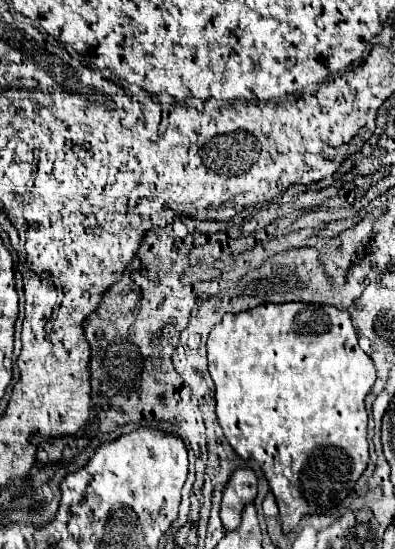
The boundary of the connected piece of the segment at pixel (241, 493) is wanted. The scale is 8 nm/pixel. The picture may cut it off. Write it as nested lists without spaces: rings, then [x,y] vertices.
[[[239,468],[231,474],[221,502],[221,522],[225,530],[237,530],[245,504],[257,496],[257,476],[251,468]]]

